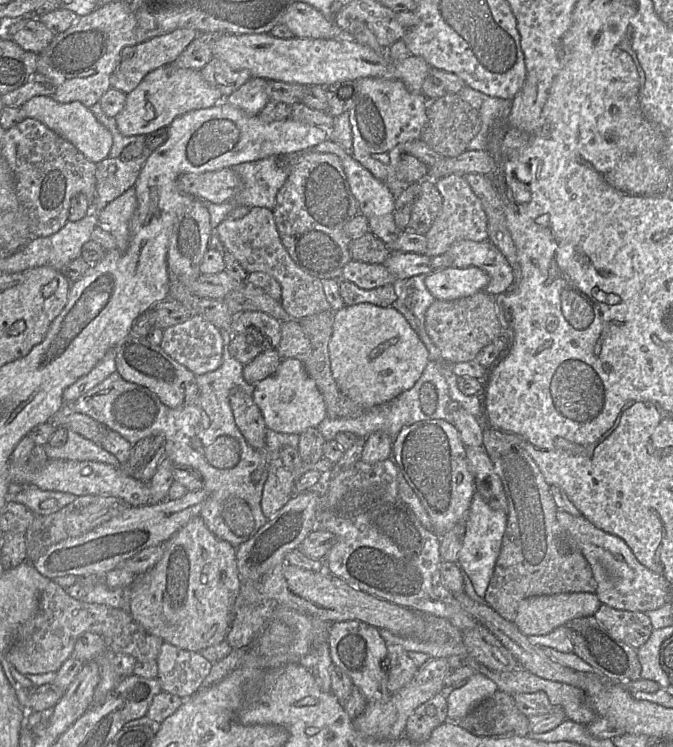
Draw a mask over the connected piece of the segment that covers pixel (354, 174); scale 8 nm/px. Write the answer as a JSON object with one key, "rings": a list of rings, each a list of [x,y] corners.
{"rings":[[[347,154],[341,160],[350,189],[358,202],[359,211],[369,223],[369,232],[383,241],[392,251],[402,231],[400,231],[394,219],[395,198],[390,189],[373,174],[362,166],[351,154]]]}

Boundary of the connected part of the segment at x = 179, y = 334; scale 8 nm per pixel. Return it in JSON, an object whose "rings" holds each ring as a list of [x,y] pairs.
{"rings":[[[199,314],[163,330],[161,349],[195,375],[217,369],[222,363],[223,334],[220,329]]]}

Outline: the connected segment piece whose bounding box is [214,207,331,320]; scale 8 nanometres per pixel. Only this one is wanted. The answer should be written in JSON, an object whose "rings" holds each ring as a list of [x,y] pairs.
{"rings":[[[252,207],[247,215],[240,219],[225,218],[214,232],[219,237],[224,248],[228,250],[246,270],[246,272],[265,272],[274,277],[281,287],[281,304],[288,318],[299,320],[323,311],[331,310],[323,291],[321,280],[303,271],[290,257],[284,247],[273,216],[273,211],[263,207]]]}

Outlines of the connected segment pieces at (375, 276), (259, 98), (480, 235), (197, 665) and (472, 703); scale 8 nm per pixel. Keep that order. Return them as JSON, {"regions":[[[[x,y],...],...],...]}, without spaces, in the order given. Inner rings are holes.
{"regions":[[[[354,260],[343,267],[342,279],[366,290],[394,284],[397,281],[383,264],[368,264]]],[[[251,77],[224,100],[247,114],[258,115],[269,101],[267,94],[269,81],[264,78]]],[[[449,175],[435,181],[442,196],[441,210],[430,230],[425,234],[427,249],[425,255],[432,258],[447,252],[453,243],[459,240],[481,242],[488,240],[487,216],[479,198],[469,183],[461,175]]],[[[164,641],[157,658],[162,690],[184,700],[194,695],[208,676],[213,663],[199,652],[182,649]]],[[[474,673],[462,687],[451,691],[446,698],[447,719],[451,722],[462,719],[497,689],[496,684],[486,676]]]]}

